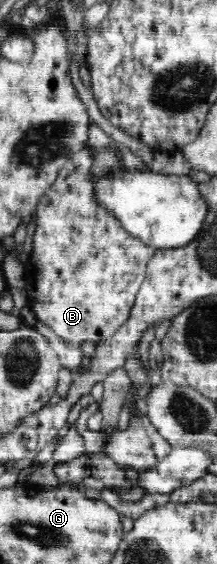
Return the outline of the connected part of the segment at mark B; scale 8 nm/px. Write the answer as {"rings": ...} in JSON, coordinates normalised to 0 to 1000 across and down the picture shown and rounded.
{"rings":[[[355,270],[309,282],[235,339],[171,363],[152,449],[106,470],[115,514],[166,566],[235,580],[346,617],[364,617],[387,605],[452,608],[539,590],[594,562],[594,551],[631,530],[631,518],[668,498],[673,470],[724,445],[599,418],[521,381],[452,367],[429,346],[429,289],[433,280],[415,270]]]}

